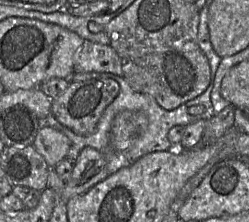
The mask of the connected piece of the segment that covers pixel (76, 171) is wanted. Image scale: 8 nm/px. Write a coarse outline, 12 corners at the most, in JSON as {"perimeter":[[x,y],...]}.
{"perimeter":[[84,147],[62,199],[84,194],[108,176],[105,155]]}

